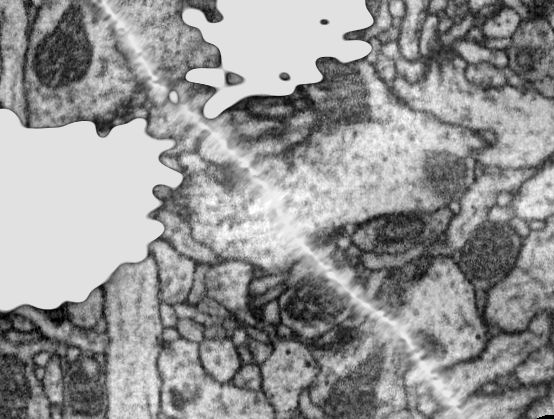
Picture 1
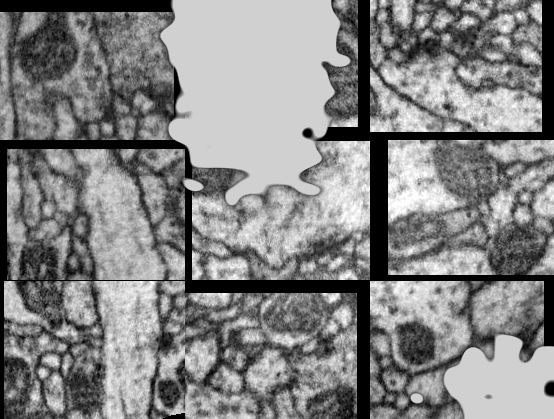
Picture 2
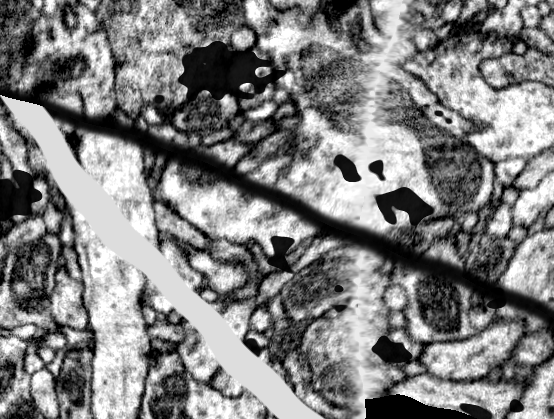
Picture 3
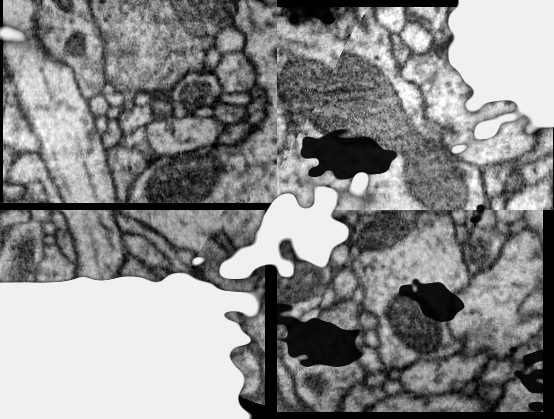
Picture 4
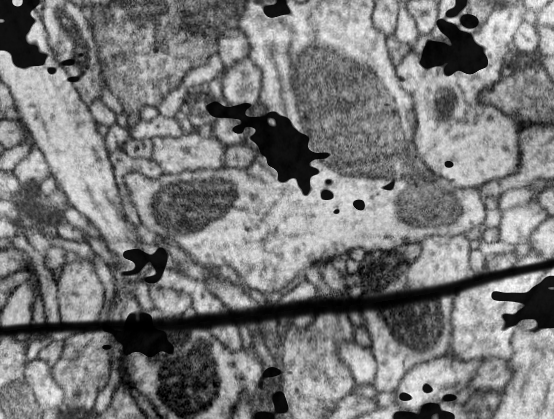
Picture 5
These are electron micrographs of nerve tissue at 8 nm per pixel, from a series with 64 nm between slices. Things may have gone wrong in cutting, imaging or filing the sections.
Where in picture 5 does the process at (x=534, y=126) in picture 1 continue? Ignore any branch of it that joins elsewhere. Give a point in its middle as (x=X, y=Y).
(x=454, y=134)

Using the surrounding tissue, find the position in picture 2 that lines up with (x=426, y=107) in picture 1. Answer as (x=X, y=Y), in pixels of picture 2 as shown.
(x=418, y=100)

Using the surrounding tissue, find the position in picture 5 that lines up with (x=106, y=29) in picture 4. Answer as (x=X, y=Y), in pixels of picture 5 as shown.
(x=107, y=42)

